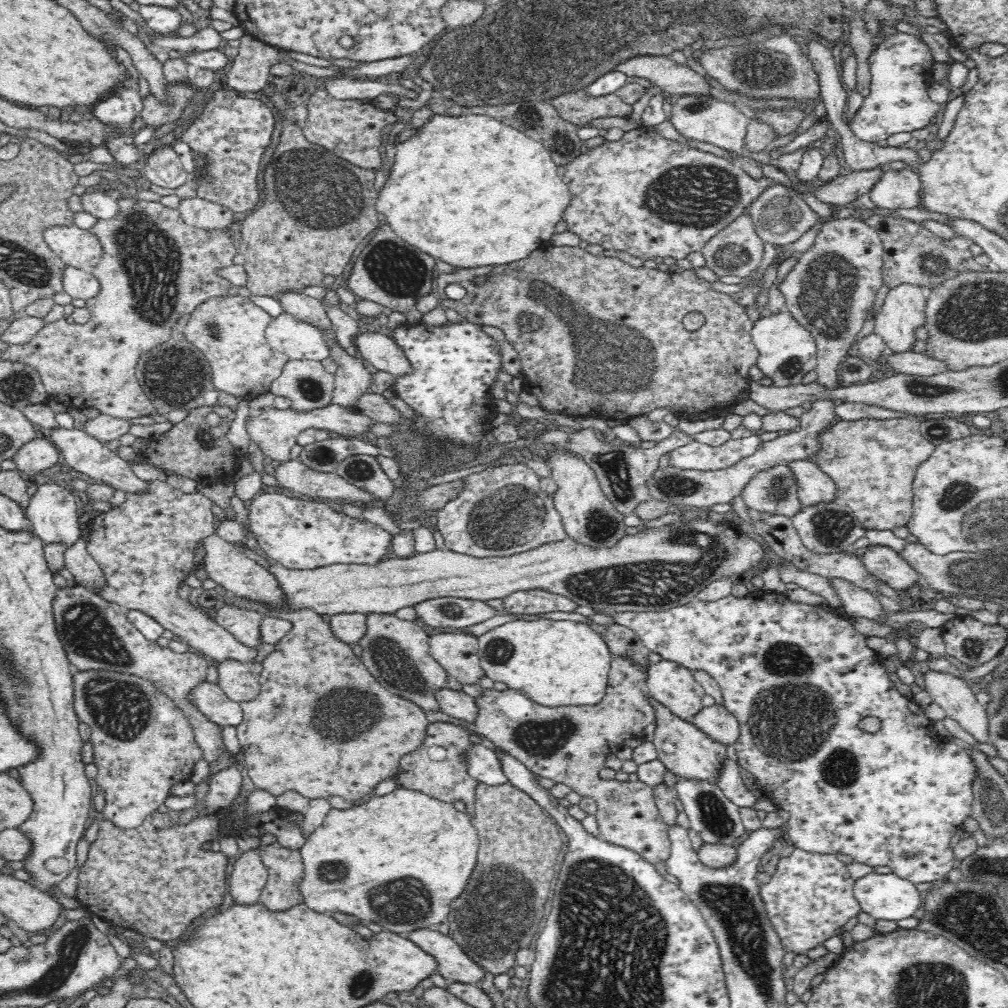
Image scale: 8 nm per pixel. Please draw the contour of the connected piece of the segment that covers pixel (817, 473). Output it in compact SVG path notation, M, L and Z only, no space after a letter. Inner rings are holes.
M798 460L787 463L796 475L798 481L798 498L803 506L828 502L832 503L838 498L838 485L830 475L826 474L813 460Z

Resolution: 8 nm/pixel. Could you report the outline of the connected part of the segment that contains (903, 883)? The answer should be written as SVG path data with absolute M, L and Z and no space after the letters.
M869 873L855 881L854 894L861 910L872 915L875 920L904 920L923 908L922 894L916 883L910 879L900 878L896 873Z

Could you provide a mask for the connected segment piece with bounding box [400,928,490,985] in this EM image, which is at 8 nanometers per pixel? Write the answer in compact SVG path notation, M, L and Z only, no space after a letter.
M420 928L400 935L412 939L422 950L434 955L438 961L438 972L448 982L479 985L484 982L486 974L490 973L474 962L449 934L444 935L436 929Z

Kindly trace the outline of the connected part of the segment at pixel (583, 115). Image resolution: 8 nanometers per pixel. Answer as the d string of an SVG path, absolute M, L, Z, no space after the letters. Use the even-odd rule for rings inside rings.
M585 89L560 94L558 98L545 100L552 104L558 115L577 127L589 125L594 119L606 116L627 116L632 114L632 105L626 104L620 97L612 93L606 97L588 96Z

